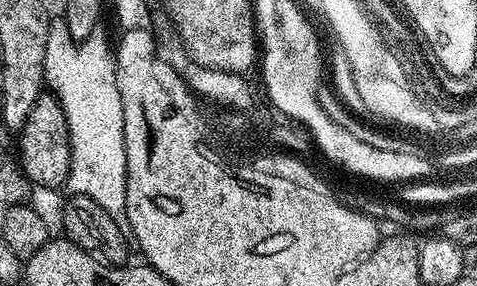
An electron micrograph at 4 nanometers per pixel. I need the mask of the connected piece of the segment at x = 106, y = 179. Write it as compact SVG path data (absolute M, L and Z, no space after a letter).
M54 27L45 51L44 87L59 102L69 129L68 191L75 196L95 198L107 214L121 218L125 214L123 108L117 90L115 58L102 32L96 30L78 43L70 39L65 27Z

